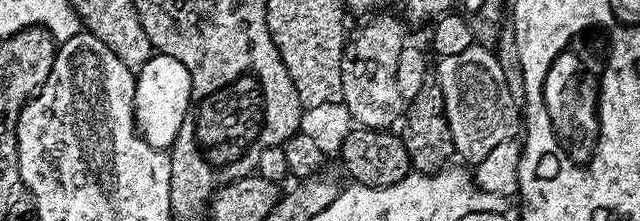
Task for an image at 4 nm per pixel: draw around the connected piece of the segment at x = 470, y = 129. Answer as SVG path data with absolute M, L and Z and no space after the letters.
M475 42L463 50L463 54L440 57L435 64L435 79L443 90L447 122L451 126L451 138L458 157L470 162L487 158L499 142L512 140L522 131L522 109L511 90L507 90L503 66L499 66L490 49Z

